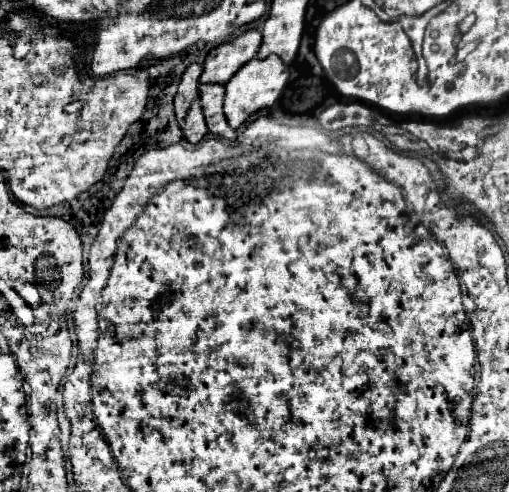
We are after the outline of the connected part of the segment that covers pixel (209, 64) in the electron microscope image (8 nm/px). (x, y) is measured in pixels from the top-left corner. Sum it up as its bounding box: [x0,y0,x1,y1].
[200,30,262,84]

